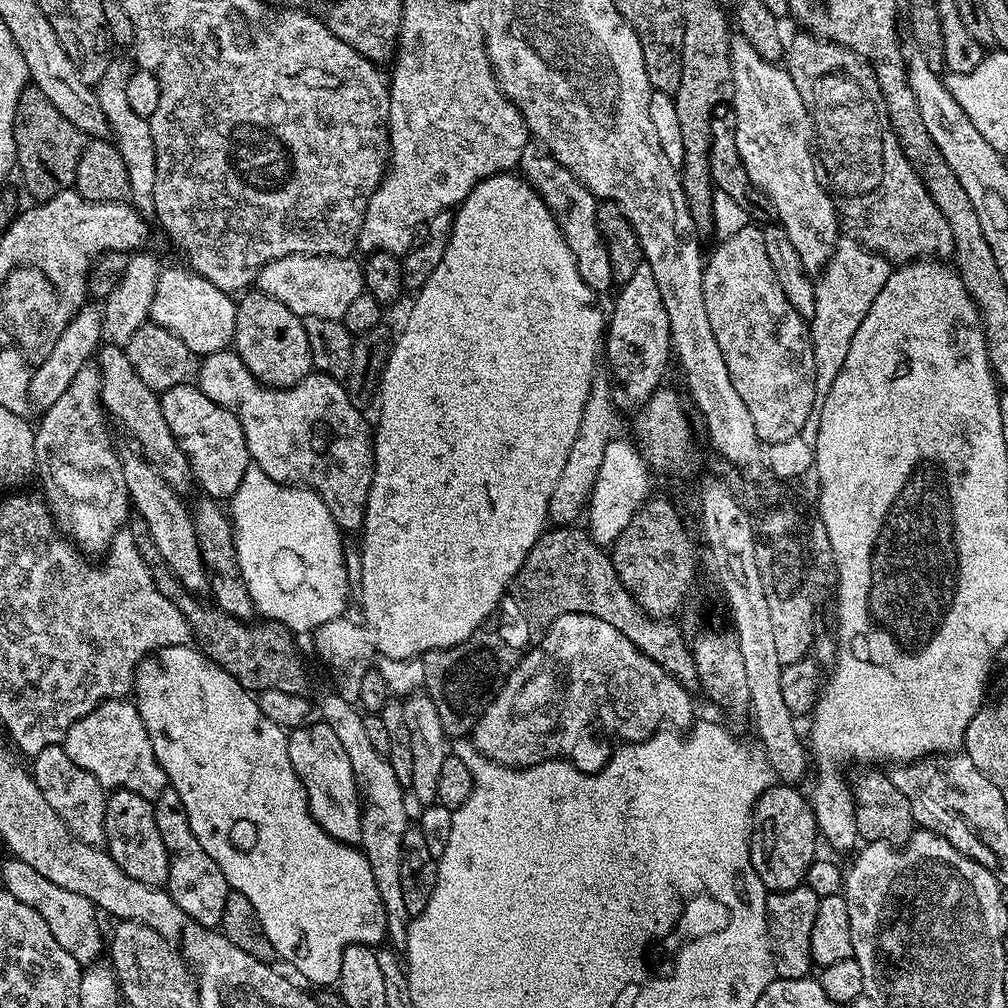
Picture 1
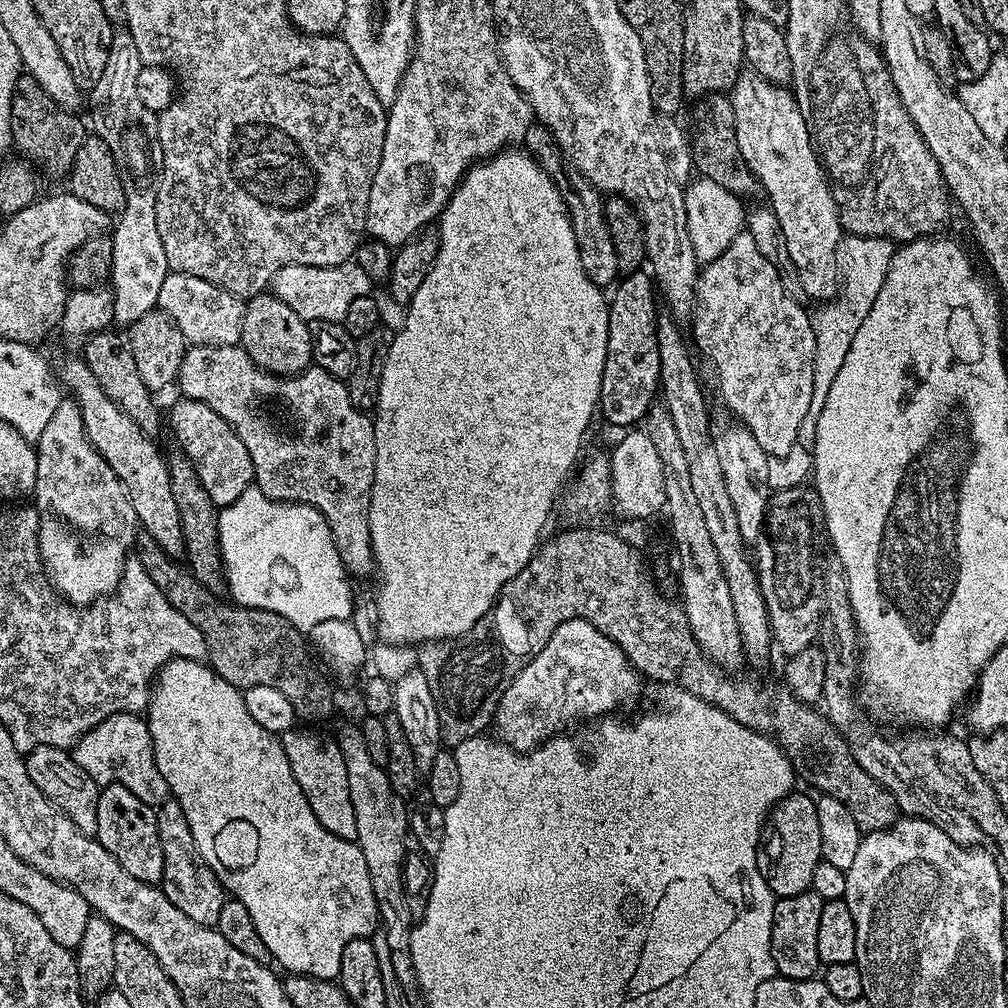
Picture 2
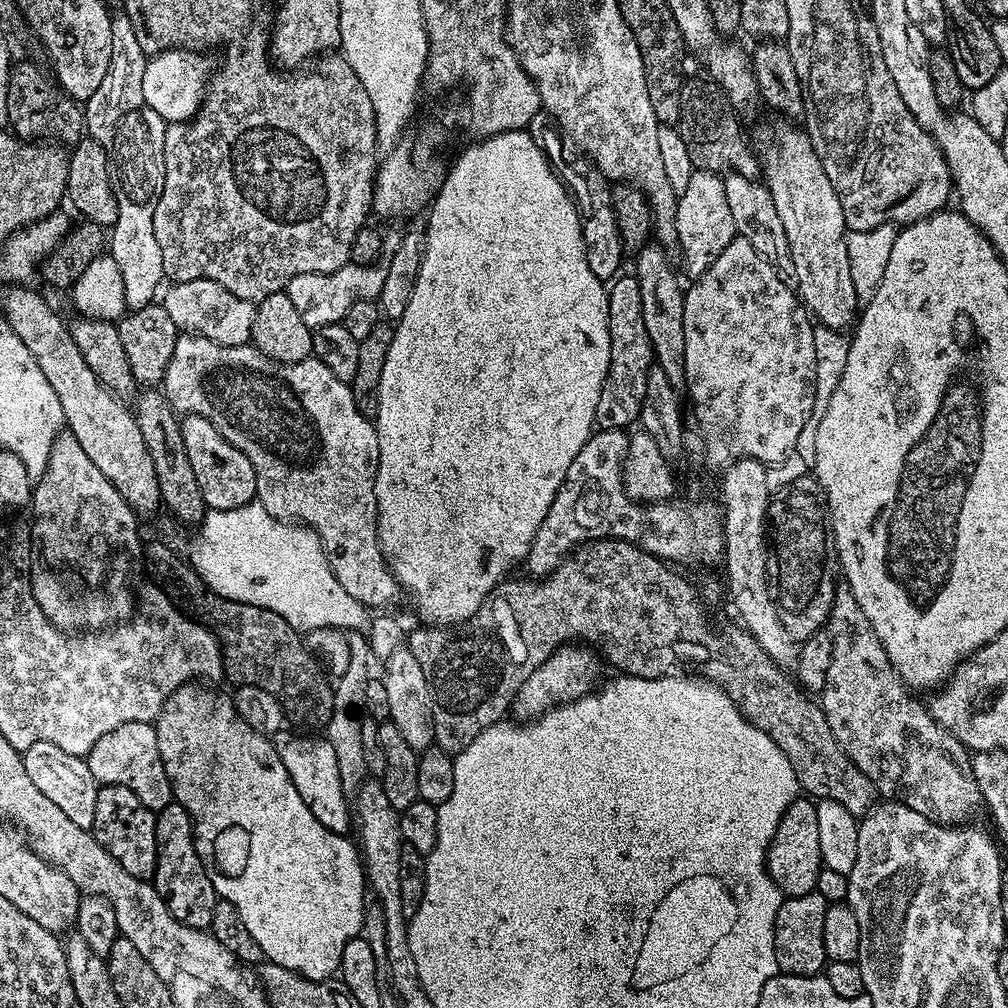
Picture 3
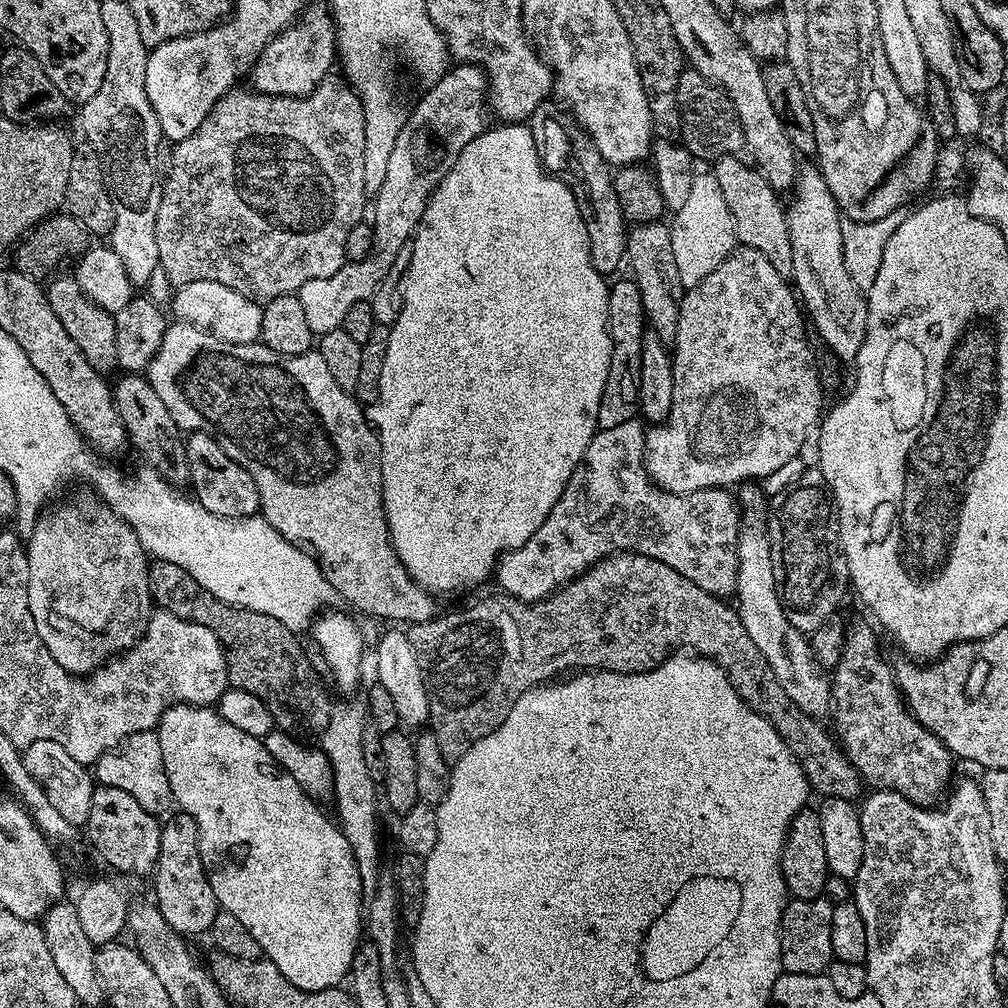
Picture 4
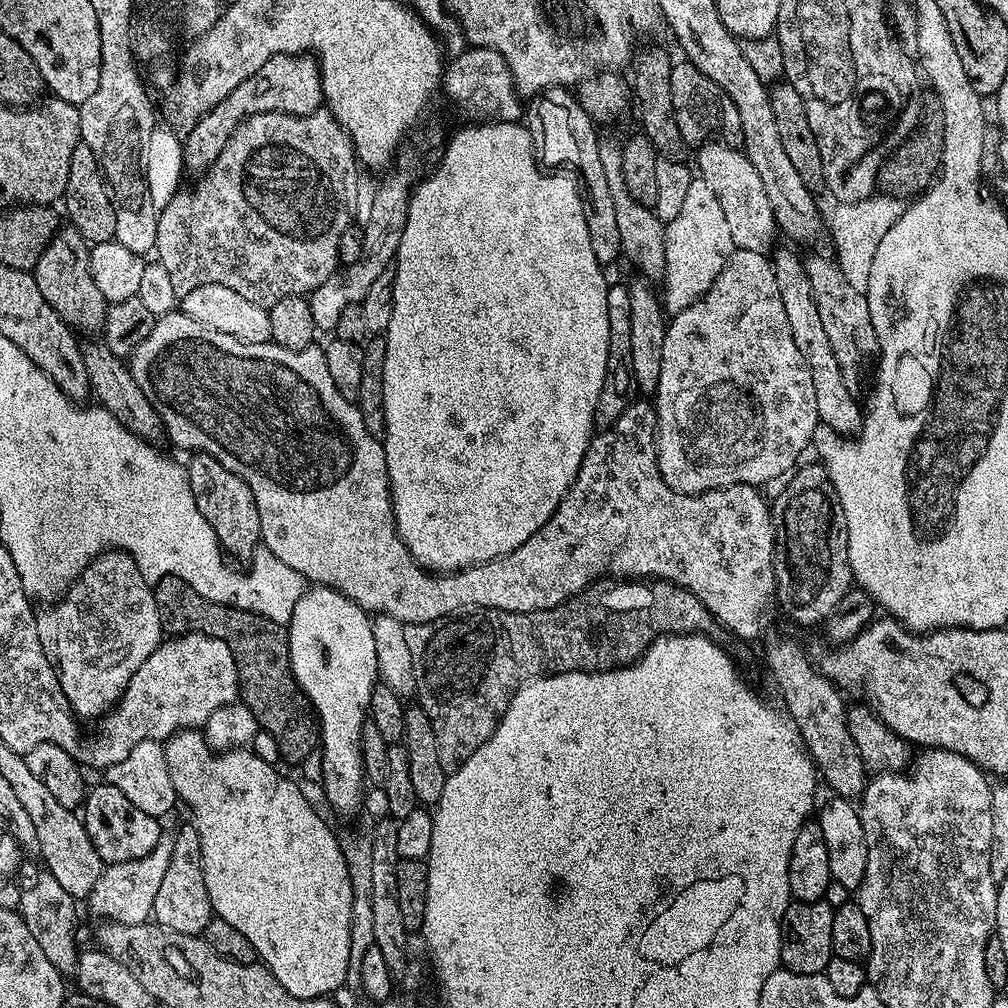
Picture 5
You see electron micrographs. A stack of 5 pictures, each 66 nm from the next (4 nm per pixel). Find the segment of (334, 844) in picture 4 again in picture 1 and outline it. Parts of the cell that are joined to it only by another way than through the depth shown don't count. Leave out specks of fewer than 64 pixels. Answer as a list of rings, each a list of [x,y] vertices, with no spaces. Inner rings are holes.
[[[187,643],[160,648],[136,667],[134,703],[146,726],[146,734],[150,734],[154,754],[168,776],[169,785],[182,798],[182,806],[186,806],[186,818],[190,818],[190,830],[194,830],[194,838],[198,838],[198,842],[202,842],[202,850],[206,850],[206,854],[210,854],[210,858],[218,862],[218,870],[222,870],[229,889],[246,894],[246,898],[250,898],[250,906],[254,906],[254,914],[258,914],[258,922],[266,938],[270,938],[281,961],[293,964],[312,984],[335,985],[340,978],[342,954],[346,946],[351,944],[380,946],[385,943],[388,935],[386,910],[382,906],[382,897],[378,894],[378,882],[374,882],[374,870],[370,870],[370,862],[359,847],[336,841],[311,816],[306,790],[290,762],[290,753],[287,749],[289,733],[262,712],[253,693],[243,688],[233,676],[226,674],[226,670],[222,670],[222,666],[218,666],[204,655],[199,647]]]

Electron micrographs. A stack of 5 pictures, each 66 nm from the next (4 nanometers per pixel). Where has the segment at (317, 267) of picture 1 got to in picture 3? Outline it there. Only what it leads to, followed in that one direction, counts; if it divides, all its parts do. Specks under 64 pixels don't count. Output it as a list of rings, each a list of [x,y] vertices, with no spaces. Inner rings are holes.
[[[349,262],[326,274],[298,274],[290,278],[286,291],[290,302],[294,302],[294,307],[298,309],[298,314],[302,314],[302,322],[306,322],[308,328],[315,330],[341,323],[346,310],[350,310],[354,302],[379,301],[382,282],[386,282],[383,267]]]

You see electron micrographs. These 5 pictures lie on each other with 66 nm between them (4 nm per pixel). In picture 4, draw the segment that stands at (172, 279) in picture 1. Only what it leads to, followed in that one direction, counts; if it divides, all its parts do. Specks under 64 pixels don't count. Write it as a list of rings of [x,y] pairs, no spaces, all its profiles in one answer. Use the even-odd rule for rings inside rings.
[[[186,282],[186,286],[173,291],[170,312],[177,321],[198,326],[226,342],[254,344],[260,340],[263,307],[246,294],[238,294],[238,290],[230,290],[230,286],[222,286],[222,282]]]

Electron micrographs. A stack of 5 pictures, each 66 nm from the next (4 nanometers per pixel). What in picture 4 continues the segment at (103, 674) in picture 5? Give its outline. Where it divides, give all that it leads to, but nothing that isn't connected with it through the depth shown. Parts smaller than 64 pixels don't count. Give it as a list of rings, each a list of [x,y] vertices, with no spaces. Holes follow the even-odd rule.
[[[80,496],[77,500],[68,500],[61,508],[56,508],[52,513],[45,515],[36,521],[26,536],[26,551],[28,554],[28,605],[30,606],[30,614],[34,618],[34,626],[38,630],[38,638],[42,638],[42,642],[46,646],[46,650],[51,654],[58,666],[62,666],[73,676],[81,678],[93,673],[103,664],[107,664],[109,660],[117,657],[122,652],[127,652],[129,648],[136,646],[137,640],[143,636],[148,629],[148,620],[152,617],[154,611],[154,601],[152,599],[152,591],[150,590],[150,582],[148,581],[148,570],[150,567],[150,557],[145,552],[142,542],[138,538],[138,534],[134,531],[121,516],[117,516],[107,504],[99,499],[91,500],[88,496]]]

